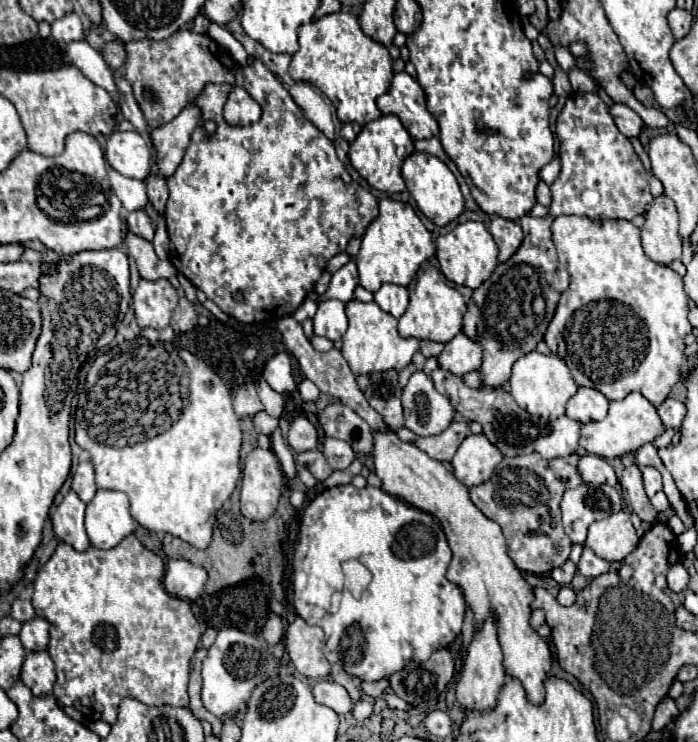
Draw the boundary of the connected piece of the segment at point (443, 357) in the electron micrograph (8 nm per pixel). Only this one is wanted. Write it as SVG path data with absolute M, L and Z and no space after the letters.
M458 334L452 338L438 356L438 366L456 376L464 376L472 370L478 370L482 364L482 348L472 342L468 336Z

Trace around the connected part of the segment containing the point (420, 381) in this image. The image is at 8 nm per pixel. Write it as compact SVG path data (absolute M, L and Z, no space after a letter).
M414 372L402 392L404 426L418 436L442 434L454 416L454 408L446 396L442 396L428 374Z

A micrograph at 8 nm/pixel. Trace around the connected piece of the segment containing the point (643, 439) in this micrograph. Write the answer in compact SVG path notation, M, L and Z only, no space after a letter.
M632 392L620 402L610 402L610 410L604 420L588 422L582 426L580 446L586 452L592 452L596 456L610 460L610 458L620 458L624 454L636 452L640 446L652 442L662 432L664 432L664 424L660 420L654 404L650 404L640 392Z

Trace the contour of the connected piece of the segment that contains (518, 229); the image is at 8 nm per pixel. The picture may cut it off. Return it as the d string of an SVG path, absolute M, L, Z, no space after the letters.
M496 216L490 222L488 230L490 230L490 234L494 234L494 242L500 248L500 254L498 254L500 262L506 262L518 250L518 246L522 244L522 238L524 238L520 220L508 220L508 218Z

